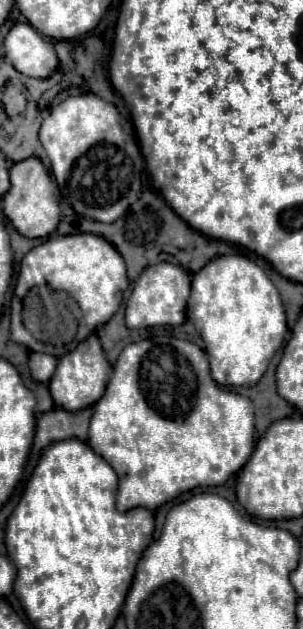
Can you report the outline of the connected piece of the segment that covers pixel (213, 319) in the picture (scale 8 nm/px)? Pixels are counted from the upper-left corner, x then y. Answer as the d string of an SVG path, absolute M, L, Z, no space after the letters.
M244 255L216 257L192 275L192 293L188 299L186 319L194 323L204 339L204 349L210 361L210 375L218 385L254 385L264 375L272 355L282 347L286 335L286 315L278 289L266 277L266 273Z

